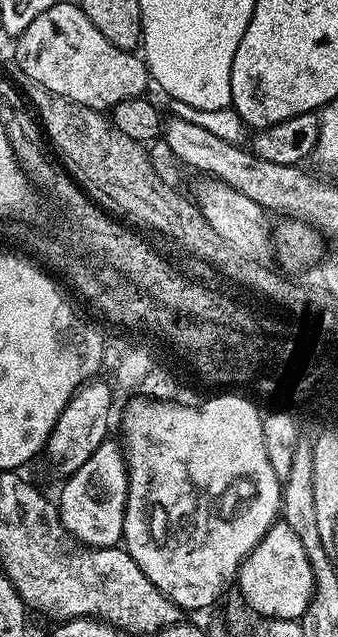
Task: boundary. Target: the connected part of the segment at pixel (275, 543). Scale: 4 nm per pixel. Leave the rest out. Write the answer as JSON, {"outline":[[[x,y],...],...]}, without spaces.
{"outline":[[[283,519],[274,521],[263,539],[247,555],[241,565],[235,582],[241,588],[245,601],[262,618],[275,620],[298,620],[307,611],[313,594],[313,572],[307,563],[307,551],[295,536],[295,531],[287,527]]]}

